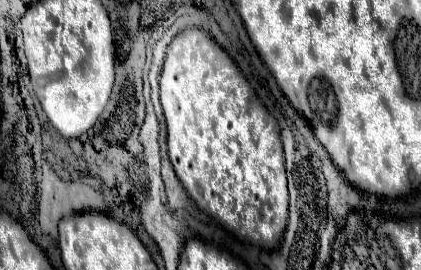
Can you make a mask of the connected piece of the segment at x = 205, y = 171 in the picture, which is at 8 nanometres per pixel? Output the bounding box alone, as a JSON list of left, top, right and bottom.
[159,28,289,248]

